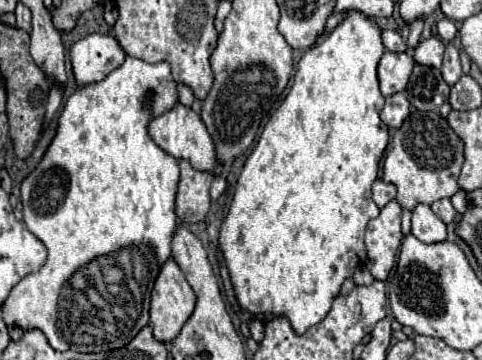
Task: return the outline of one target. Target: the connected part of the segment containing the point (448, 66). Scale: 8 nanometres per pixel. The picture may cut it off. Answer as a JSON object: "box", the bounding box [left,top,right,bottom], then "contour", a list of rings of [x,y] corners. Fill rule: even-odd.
{"box":[441,44,461,86],"contour":[[[447,44],[445,56],[443,56],[443,66],[441,66],[443,78],[449,86],[453,86],[461,78],[461,60],[459,60],[459,50],[453,44]]]}

